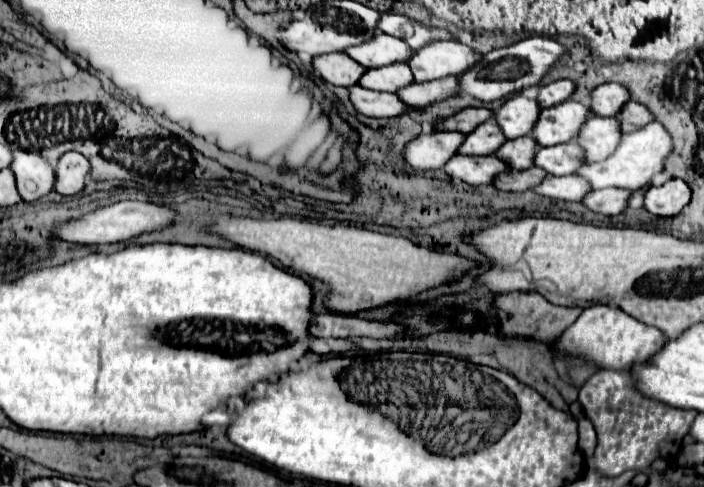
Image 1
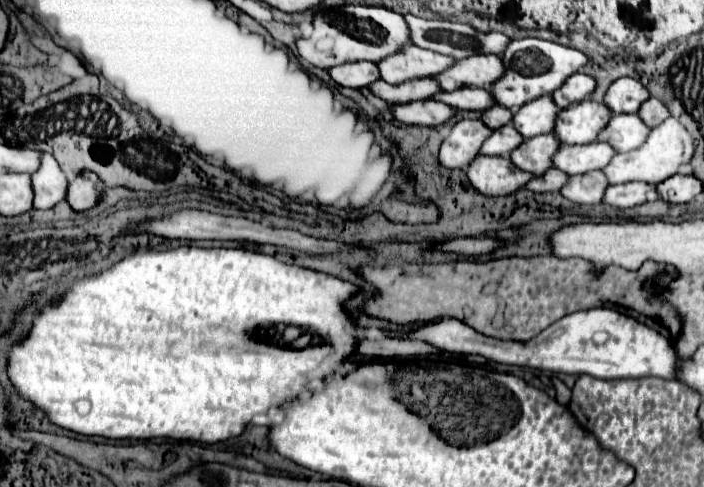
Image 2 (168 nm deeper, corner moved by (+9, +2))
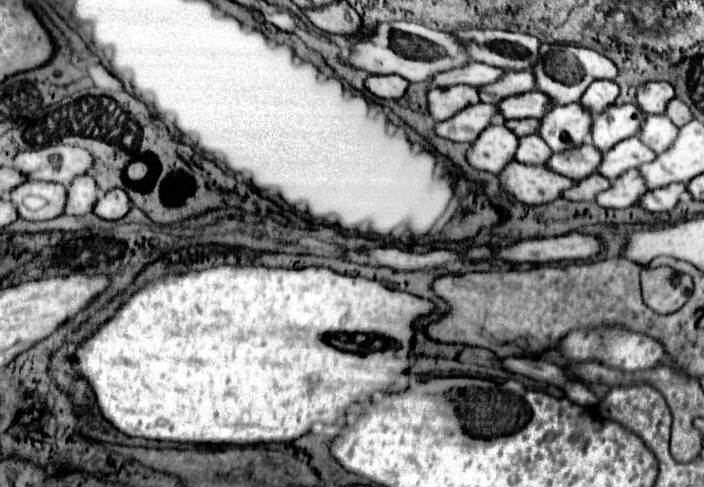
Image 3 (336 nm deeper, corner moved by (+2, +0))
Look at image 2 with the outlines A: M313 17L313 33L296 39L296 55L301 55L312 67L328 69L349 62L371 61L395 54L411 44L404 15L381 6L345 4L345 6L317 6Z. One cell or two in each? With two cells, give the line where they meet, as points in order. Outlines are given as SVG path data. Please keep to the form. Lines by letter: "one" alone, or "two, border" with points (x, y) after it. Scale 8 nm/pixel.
A: one

